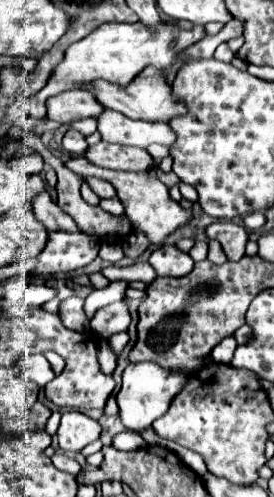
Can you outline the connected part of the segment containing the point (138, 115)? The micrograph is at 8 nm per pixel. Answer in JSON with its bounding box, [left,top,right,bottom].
[79,67,187,123]

